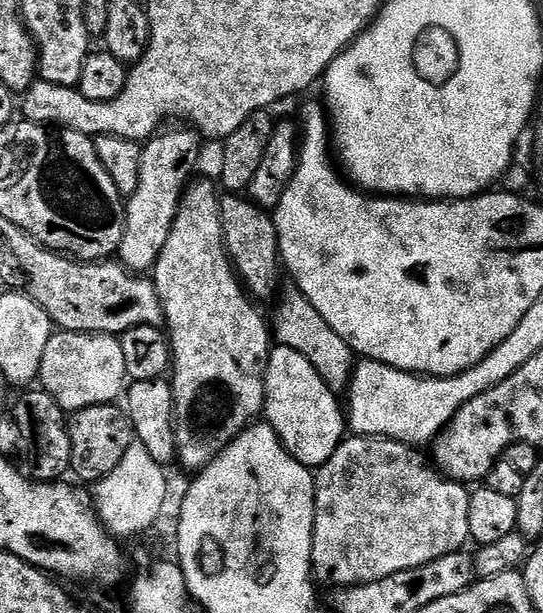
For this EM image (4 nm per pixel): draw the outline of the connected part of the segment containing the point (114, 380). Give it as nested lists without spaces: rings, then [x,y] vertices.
[[[58,330],[47,341],[43,352],[39,376],[40,390],[47,392],[67,413],[87,409],[89,406],[112,404],[117,394],[120,396],[127,387],[121,340],[116,335],[84,335],[78,331]]]

